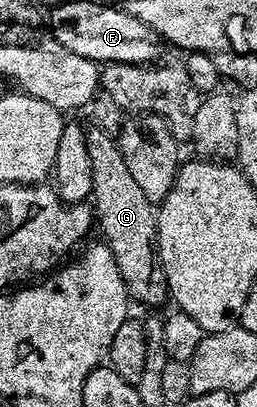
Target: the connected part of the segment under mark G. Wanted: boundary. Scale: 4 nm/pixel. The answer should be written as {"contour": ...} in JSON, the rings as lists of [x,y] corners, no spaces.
{"contour":[[[95,124],[86,129],[85,135],[93,172],[91,202],[95,207],[95,222],[99,230],[101,226],[100,237],[111,248],[115,264],[119,264],[119,276],[123,276],[123,284],[130,299],[134,303],[153,306],[149,308],[161,308],[157,306],[167,302],[167,287],[157,251],[157,210],[154,203],[143,196],[143,188],[139,188],[138,182],[131,176],[118,139],[107,136],[107,132]]]}

